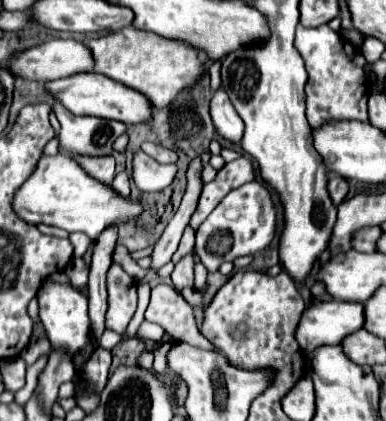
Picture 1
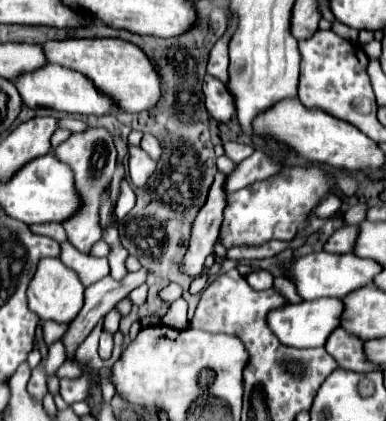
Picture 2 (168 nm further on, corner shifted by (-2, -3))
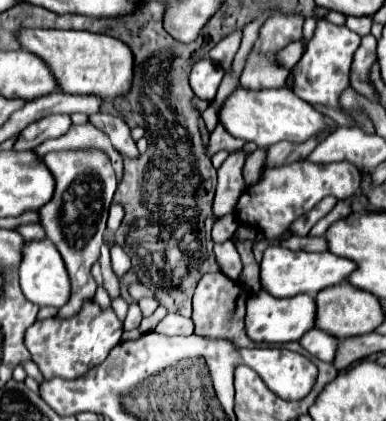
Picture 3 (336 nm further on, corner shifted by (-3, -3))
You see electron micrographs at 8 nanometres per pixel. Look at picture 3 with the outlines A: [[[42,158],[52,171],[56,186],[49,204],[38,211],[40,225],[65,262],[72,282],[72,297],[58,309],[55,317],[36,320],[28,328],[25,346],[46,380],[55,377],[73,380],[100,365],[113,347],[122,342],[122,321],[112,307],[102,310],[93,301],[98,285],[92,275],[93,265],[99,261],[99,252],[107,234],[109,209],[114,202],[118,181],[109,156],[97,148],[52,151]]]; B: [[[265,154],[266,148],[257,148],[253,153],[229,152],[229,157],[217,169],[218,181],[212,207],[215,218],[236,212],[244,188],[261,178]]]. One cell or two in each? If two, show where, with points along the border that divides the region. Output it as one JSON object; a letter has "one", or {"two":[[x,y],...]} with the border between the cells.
{"A":{"two":[[92,301],[88,301],[74,317],[61,318],[56,316]]},"B":{"two":[[247,153],[241,169],[245,186]]}}

